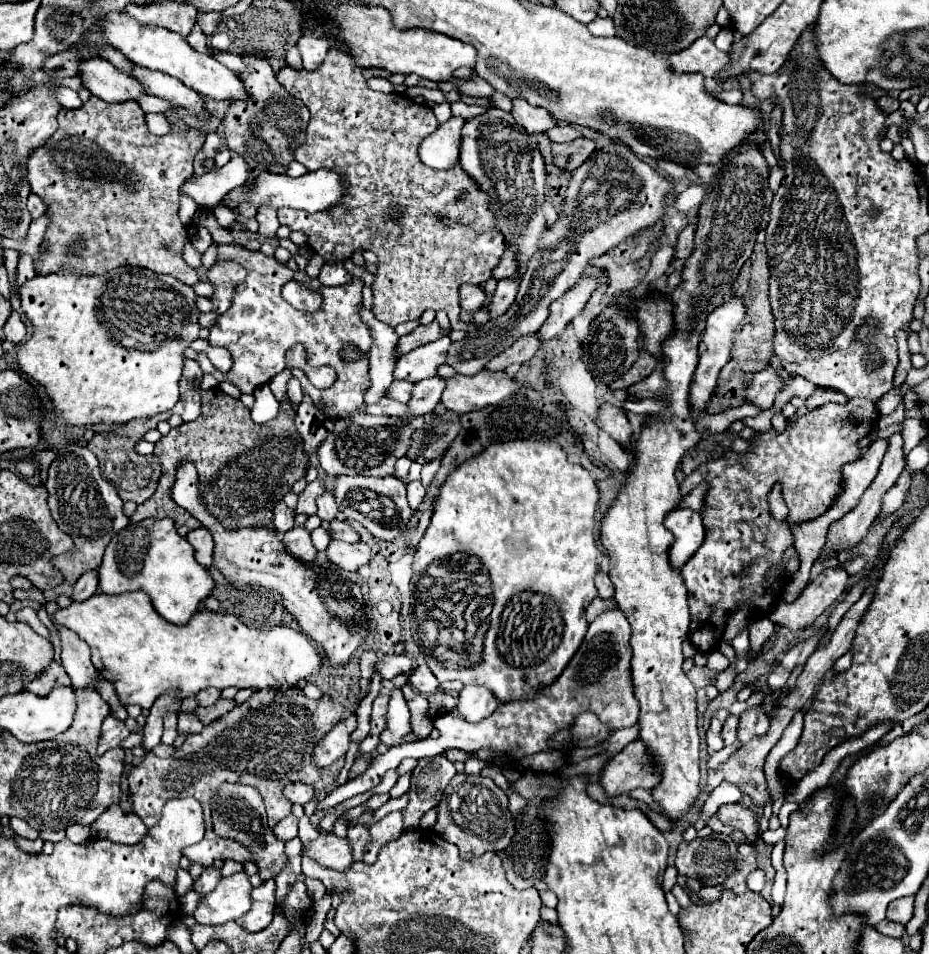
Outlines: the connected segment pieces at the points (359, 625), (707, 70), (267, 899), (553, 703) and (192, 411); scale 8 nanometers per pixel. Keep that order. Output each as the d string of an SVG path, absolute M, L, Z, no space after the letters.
M182 463L176 473L176 483L172 489L172 499L190 511L206 529L210 529L214 537L214 567L220 569L226 579L230 579L234 585L262 585L266 589L278 591L282 595L284 607L298 619L302 631L316 643L322 645L326 651L332 667L348 663L352 653L358 649L362 639L366 639L366 609L362 591L356 583L344 579L336 571L322 569L322 567L310 567L310 563L294 561L284 549L282 539L278 539L278 533L272 529L240 529L230 531L224 529L222 523L210 513L206 513L206 507L198 499L198 479L196 469L192 463Z
M700 37L690 47L672 53L668 59L668 67L674 73L700 73L704 75L704 87L708 93L712 91L728 91L728 89L740 89L740 81L726 81L718 83L716 75L730 63L730 55L716 49L714 41L708 37Z
M268 879L260 887L254 887L250 897L252 897L252 907L246 915L238 917L236 923L244 927L246 931L262 931L272 923L272 917L276 910L277 902L275 896L276 884L274 879Z
M608 609L602 611L588 627L588 633L576 651L576 657L568 663L568 667L562 671L562 675L548 687L544 687L532 701L512 701L506 705L498 705L498 709L482 719L480 723L468 723L462 717L454 717L450 713L436 719L436 727L440 729L438 739L422 739L416 743L402 743L396 747L390 747L388 753L376 755L370 763L370 767L356 779L344 783L342 787L336 787L326 799L316 803L316 811L324 811L330 807L336 807L338 803L374 789L382 775L388 769L396 769L402 759L414 757L432 757L448 747L456 747L462 751L478 751L480 747L490 747L494 751L502 751L512 755L514 759L522 759L526 755L534 755L538 751L546 751L548 739L560 731L568 729L578 713L592 711L600 717L602 723L610 725L614 731L632 727L638 721L640 705L634 697L634 685L632 685L632 673L630 673L630 625L620 613L620 609Z
M186 358L180 377L180 401L174 405L174 413L184 421L192 421L200 415L200 381L202 369L194 359Z

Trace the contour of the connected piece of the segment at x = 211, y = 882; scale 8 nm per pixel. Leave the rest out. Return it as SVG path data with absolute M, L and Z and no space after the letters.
M206 867L204 873L194 881L194 891L200 893L200 895L210 893L210 889L214 889L218 879L220 879L220 871L214 869L214 867Z

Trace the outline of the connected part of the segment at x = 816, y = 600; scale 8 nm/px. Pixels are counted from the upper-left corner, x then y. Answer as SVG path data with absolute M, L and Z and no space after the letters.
M824 569L810 581L810 585L794 603L780 601L768 617L790 631L812 627L814 621L846 591L846 581L848 573L844 569Z

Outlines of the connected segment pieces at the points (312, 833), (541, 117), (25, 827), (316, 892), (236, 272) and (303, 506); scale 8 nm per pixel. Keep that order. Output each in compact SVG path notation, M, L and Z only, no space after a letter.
M304 815L302 819L300 819L300 823L298 823L298 837L302 839L302 845L306 847L312 839L316 839L316 837L320 837L320 831L316 829L316 827L312 827L312 823L310 823L310 819Z
M516 97L512 99L512 111L510 115L514 117L514 121L526 129L526 133L530 135L540 135L544 133L546 129L558 125L554 121L554 117L550 117L550 113L546 113L546 109L538 109L538 107L532 107L528 105L522 97Z
M18 817L10 819L10 827L16 831L16 835L28 835L28 839L36 839L38 837L36 829L32 829L24 819L18 819Z
M306 877L304 883L307 887L308 894L314 901L321 899L327 893L326 887L319 880Z
M232 261L216 263L208 273L206 281L214 285L214 293L208 297L212 301L212 313L222 315L234 297L234 285L246 279L246 269L240 265L234 265Z
M312 481L306 485L306 489L298 497L296 513L306 513L306 515L316 515L316 497L318 493L324 493L326 487L322 481Z

